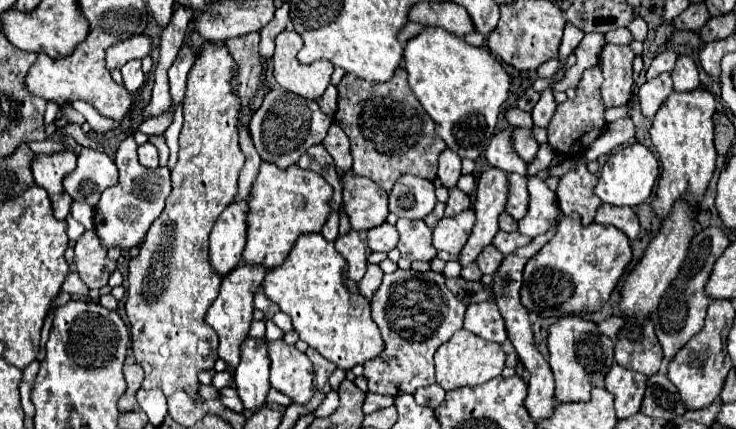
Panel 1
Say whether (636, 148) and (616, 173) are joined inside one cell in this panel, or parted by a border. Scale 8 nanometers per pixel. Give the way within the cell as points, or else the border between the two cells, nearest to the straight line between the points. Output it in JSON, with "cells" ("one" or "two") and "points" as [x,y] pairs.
{"cells":"one","points":[[621,175]]}

